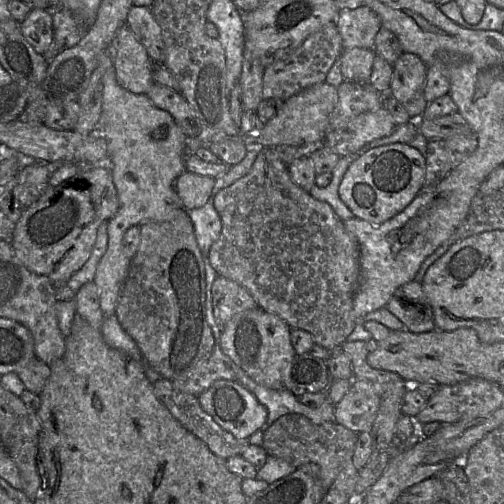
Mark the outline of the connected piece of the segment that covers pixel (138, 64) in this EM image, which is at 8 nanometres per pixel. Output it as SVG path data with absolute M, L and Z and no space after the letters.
M125 23L114 37L113 66L119 85L134 94L146 94L154 84L153 62Z

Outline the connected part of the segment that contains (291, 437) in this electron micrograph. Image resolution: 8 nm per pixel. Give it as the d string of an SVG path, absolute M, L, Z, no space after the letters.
M286 414L263 428L263 448L269 456L283 459L317 478L324 493L348 460L353 460L358 433L330 421L314 424L301 414Z

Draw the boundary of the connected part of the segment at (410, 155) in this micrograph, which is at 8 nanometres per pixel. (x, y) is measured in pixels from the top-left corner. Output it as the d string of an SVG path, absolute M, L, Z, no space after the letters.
M405 143L378 146L351 163L339 186L339 197L355 217L379 225L404 210L422 191L425 173L426 160L418 149Z

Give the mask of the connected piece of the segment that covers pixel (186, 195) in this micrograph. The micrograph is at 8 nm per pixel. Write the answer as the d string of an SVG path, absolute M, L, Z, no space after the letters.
M185 170L177 177L174 188L186 210L203 206L211 196L215 178Z

